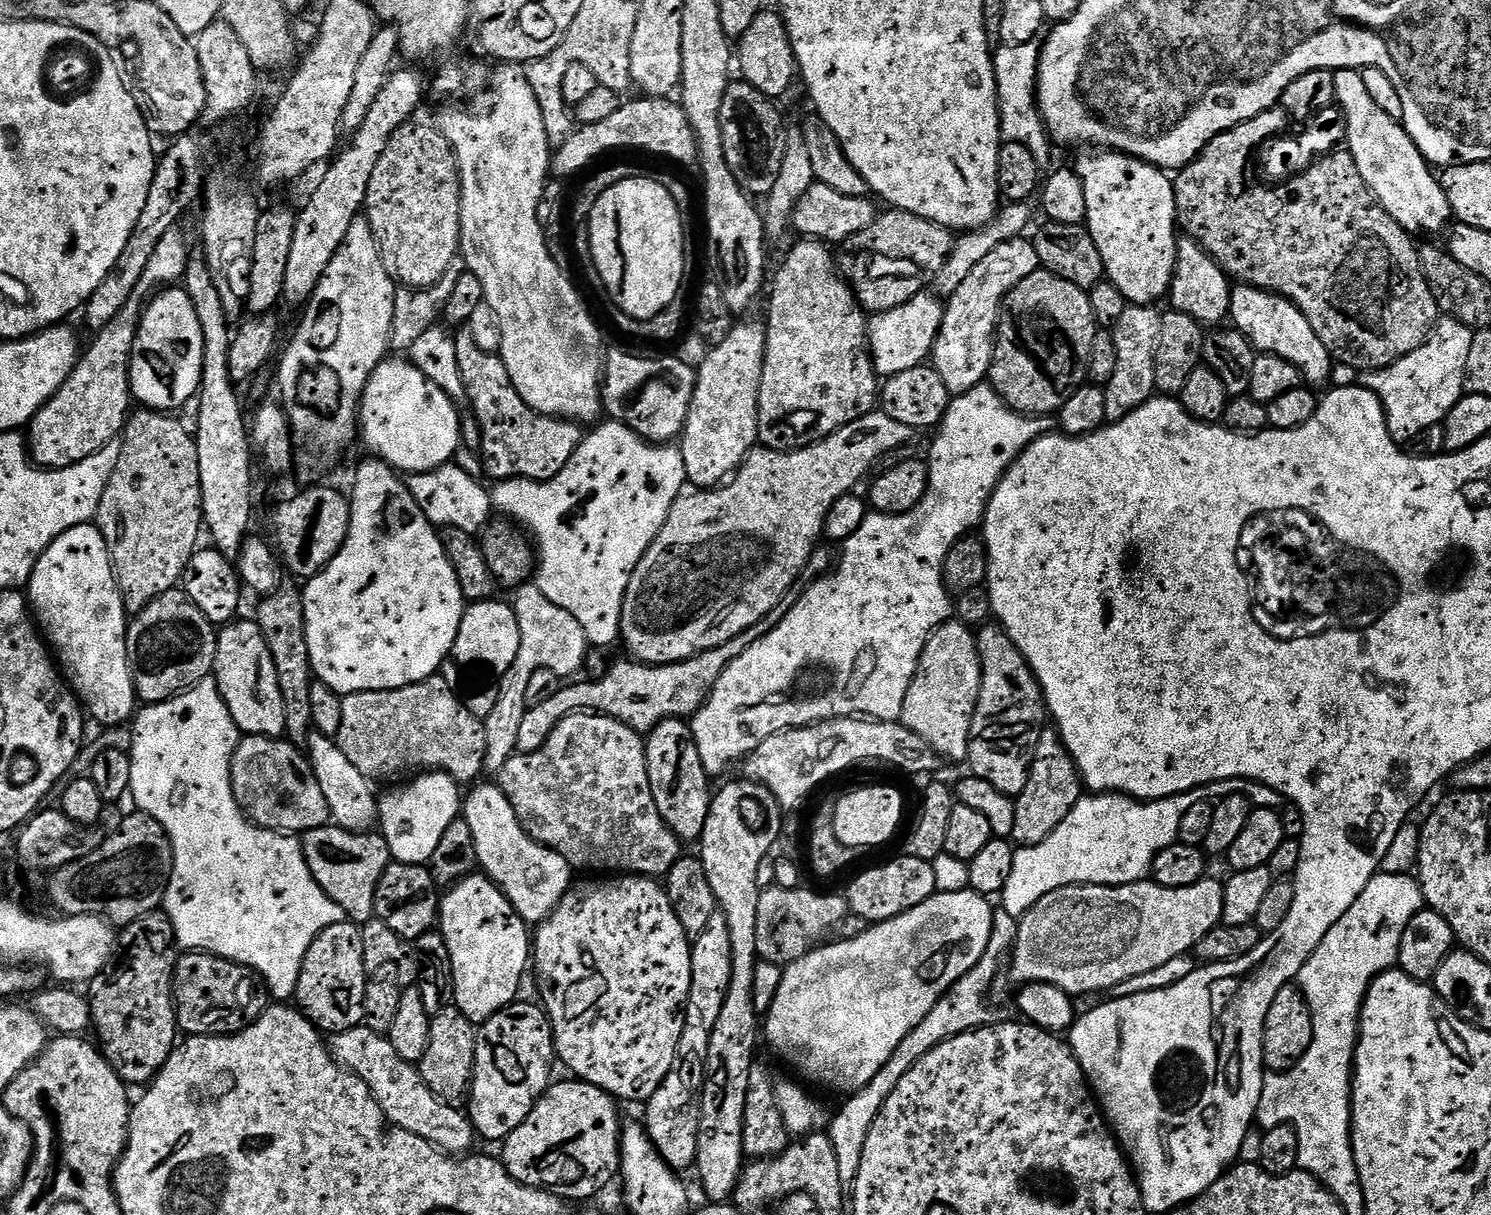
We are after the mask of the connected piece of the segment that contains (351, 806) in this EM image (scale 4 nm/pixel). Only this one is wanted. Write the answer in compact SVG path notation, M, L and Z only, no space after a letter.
M313 730L308 736L306 755L312 762L312 769L318 778L318 786L322 786L322 794L326 794L328 815L331 823L337 828L345 828L351 832L371 833L377 827L380 818L380 802L375 792L373 781L342 754L340 745L330 736Z

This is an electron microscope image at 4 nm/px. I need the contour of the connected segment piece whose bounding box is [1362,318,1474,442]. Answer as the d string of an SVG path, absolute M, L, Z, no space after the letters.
M1441 318L1428 341L1418 346L1418 350L1396 360L1389 368L1363 373L1363 387L1371 390L1382 402L1388 429L1398 442L1412 439L1428 427L1443 422L1465 395L1466 358L1470 358L1473 335L1473 329L1466 327L1459 318Z

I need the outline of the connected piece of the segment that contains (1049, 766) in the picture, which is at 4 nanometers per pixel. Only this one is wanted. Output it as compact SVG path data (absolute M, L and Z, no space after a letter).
M1045 727L1042 738L1034 750L1034 762L1030 770L1030 778L1026 782L1026 790L1015 797L1014 834L1011 839L1019 847L1029 848L1046 838L1056 836L1062 825L1067 821L1070 810L1081 803L1082 781L1080 771L1064 745L1059 731L1055 727Z

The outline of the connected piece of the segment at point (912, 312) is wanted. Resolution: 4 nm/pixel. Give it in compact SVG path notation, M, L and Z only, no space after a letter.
M921 294L894 310L877 312L871 317L868 350L872 353L872 365L876 367L877 377L887 378L902 374L902 370L921 367L931 357L943 324L945 305L928 295Z

